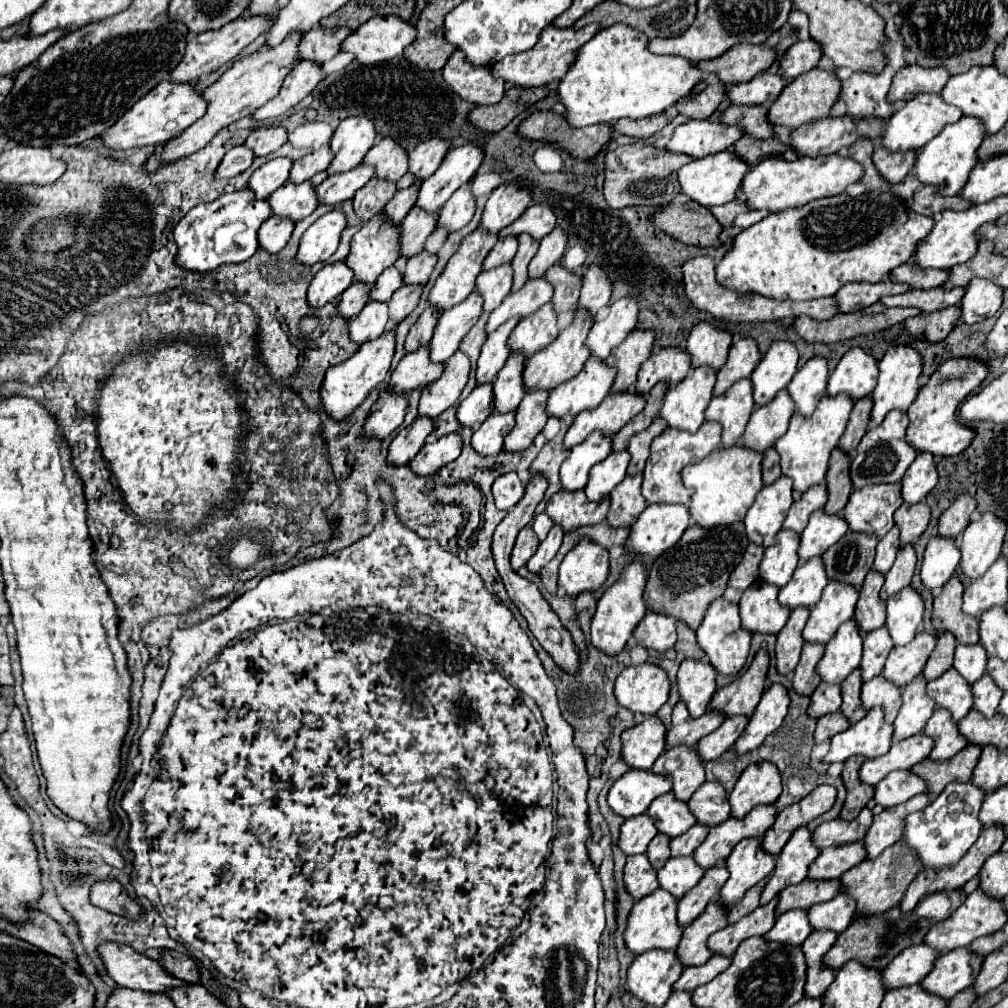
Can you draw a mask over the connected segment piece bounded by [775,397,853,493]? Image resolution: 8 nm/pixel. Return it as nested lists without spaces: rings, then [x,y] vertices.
[[[823,397],[819,401],[813,417],[809,417],[807,421],[799,421],[799,417],[795,417],[795,415],[791,417],[789,429],[775,443],[775,449],[781,455],[783,475],[793,481],[795,491],[805,493],[809,487],[825,481],[829,453],[837,447],[837,441],[845,431],[851,407],[853,407],[853,401],[847,401],[847,397]]]

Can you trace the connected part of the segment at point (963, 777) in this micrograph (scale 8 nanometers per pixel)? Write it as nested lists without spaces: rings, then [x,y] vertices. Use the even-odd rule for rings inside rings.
[[[967,745],[949,761],[933,763],[925,759],[919,765],[915,765],[911,771],[927,783],[927,793],[939,795],[945,789],[945,785],[953,781],[969,781],[979,755],[981,755],[981,749],[977,745]]]

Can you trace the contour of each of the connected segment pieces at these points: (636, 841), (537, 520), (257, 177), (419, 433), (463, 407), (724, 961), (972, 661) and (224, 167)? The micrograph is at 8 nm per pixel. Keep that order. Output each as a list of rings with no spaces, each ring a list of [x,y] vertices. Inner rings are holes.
[[[647,813],[637,815],[633,819],[627,819],[621,825],[621,835],[619,835],[619,849],[625,855],[639,855],[647,851],[649,841],[657,835],[657,829],[653,821],[647,817]]]
[[[539,513],[539,515],[535,515],[535,517],[533,517],[531,527],[533,527],[533,531],[535,531],[537,539],[539,539],[539,541],[543,541],[543,537],[547,537],[549,529],[553,527],[553,521],[551,521],[551,517],[547,517],[547,513]]]
[[[273,159],[261,165],[249,179],[249,189],[255,193],[257,199],[267,199],[273,191],[277,191],[281,185],[289,179],[291,161],[289,159]]]
[[[417,417],[409,427],[405,427],[389,445],[387,461],[393,467],[407,465],[419,449],[425,445],[425,439],[433,431],[433,421],[429,417]]]
[[[491,383],[487,385],[477,385],[471,395],[459,403],[457,407],[457,421],[463,427],[479,427],[489,415],[493,413],[491,409]]]
[[[713,955],[705,965],[699,967],[685,967],[681,977],[673,983],[675,991],[695,991],[697,987],[709,983],[711,979],[715,979],[719,973],[723,973],[729,967],[731,959],[727,957],[719,957]]]
[[[979,643],[977,645],[957,645],[953,667],[969,685],[973,685],[985,675],[985,665],[987,665],[987,655]]]
[[[245,145],[233,147],[231,151],[225,153],[221,165],[215,171],[215,177],[217,179],[231,179],[231,177],[243,173],[253,163],[253,159],[255,159],[253,153]]]

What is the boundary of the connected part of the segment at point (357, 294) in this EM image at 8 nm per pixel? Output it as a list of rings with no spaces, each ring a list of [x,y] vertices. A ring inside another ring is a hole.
[[[351,283],[351,287],[339,297],[339,305],[337,311],[345,317],[351,319],[353,315],[357,315],[369,301],[369,291],[373,285],[363,285],[363,283]]]

